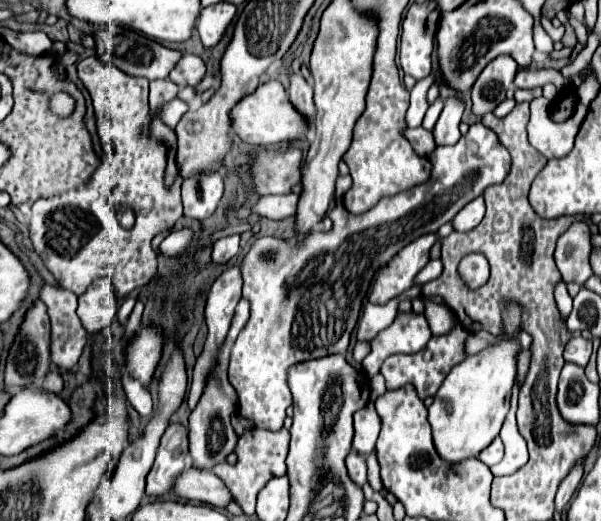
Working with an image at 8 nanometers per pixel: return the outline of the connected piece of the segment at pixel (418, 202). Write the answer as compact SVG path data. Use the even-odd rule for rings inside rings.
M481 122L471 124L469 132L461 136L457 144L437 146L429 154L429 160L433 164L433 176L429 182L393 196L385 196L371 210L359 216L345 212L343 204L337 204L329 212L333 220L333 228L329 232L313 230L305 240L299 240L293 246L279 238L259 238L245 256L241 264L243 298L251 304L251 318L231 350L229 382L239 396L238 413L253 420L257 428L279 430L283 426L285 410L291 406L287 370L293 364L329 354L343 354L349 348L349 338L359 320L363 308L361 304L367 296L375 270L385 266L389 258L393 258L393 254L397 254L405 244L427 232L437 232L439 226L453 220L467 202L481 196L489 184L499 184L505 178L505 172L509 172L509 152L499 144L497 136L489 132L489 128L481 126ZM265 252L271 252L269 260L265 260Z

